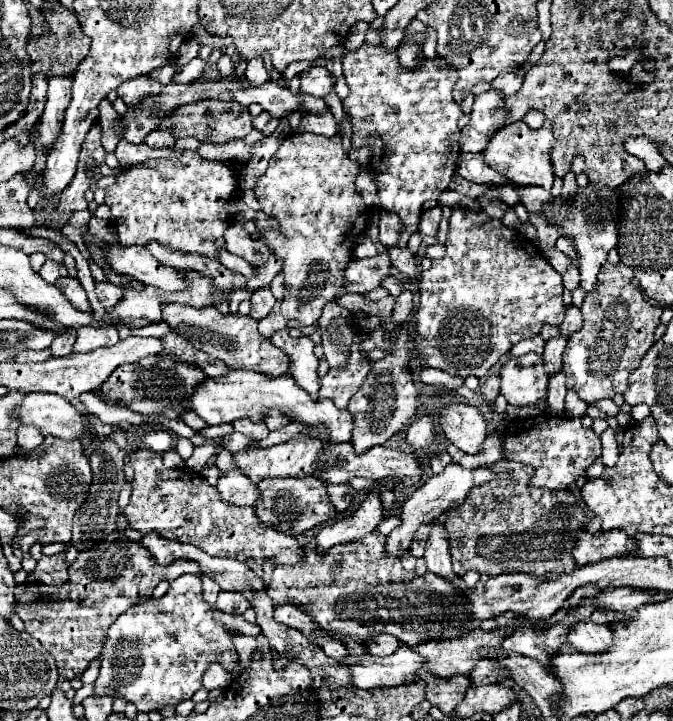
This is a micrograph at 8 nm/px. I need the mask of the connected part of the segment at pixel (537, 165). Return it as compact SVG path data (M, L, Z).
M546 120L544 127L538 131L528 129L528 125L524 121L512 123L502 127L496 137L490 139L490 143L484 149L484 161L498 171L500 175L504 175L508 181L516 183L516 185L540 185L544 189L550 189L554 183L552 177L552 163L550 163L550 149L552 149L552 125Z

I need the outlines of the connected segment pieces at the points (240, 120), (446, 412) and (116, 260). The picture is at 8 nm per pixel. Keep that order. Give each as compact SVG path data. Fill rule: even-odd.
M200 99L190 105L180 105L172 113L164 117L164 123L158 129L170 131L176 139L178 137L196 137L200 143L228 143L232 139L244 139L252 131L252 115L244 111L246 107L238 101L218 101L218 99Z
M450 403L440 409L440 429L446 439L464 453L478 453L486 439L486 421L482 413L464 403Z
M112 245L112 269L118 273L130 275L136 281L146 285L154 285L162 291L184 291L186 281L178 273L178 269L162 265L154 259L154 255L144 247L120 247Z

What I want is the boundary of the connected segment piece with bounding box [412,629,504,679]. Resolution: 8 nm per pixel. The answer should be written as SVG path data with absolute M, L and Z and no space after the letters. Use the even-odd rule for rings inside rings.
M472 629L470 633L456 639L428 639L416 647L412 647L422 659L424 669L434 677L452 677L452 675L468 675L478 657L480 647L500 647L504 641L504 631L496 629L496 633L488 633L482 629Z

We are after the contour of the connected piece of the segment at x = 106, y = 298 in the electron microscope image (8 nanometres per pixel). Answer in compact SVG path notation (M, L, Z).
M104 281L104 283L96 283L96 293L98 293L98 299L102 301L102 305L110 311L112 305L116 305L120 299L122 299L122 289Z

